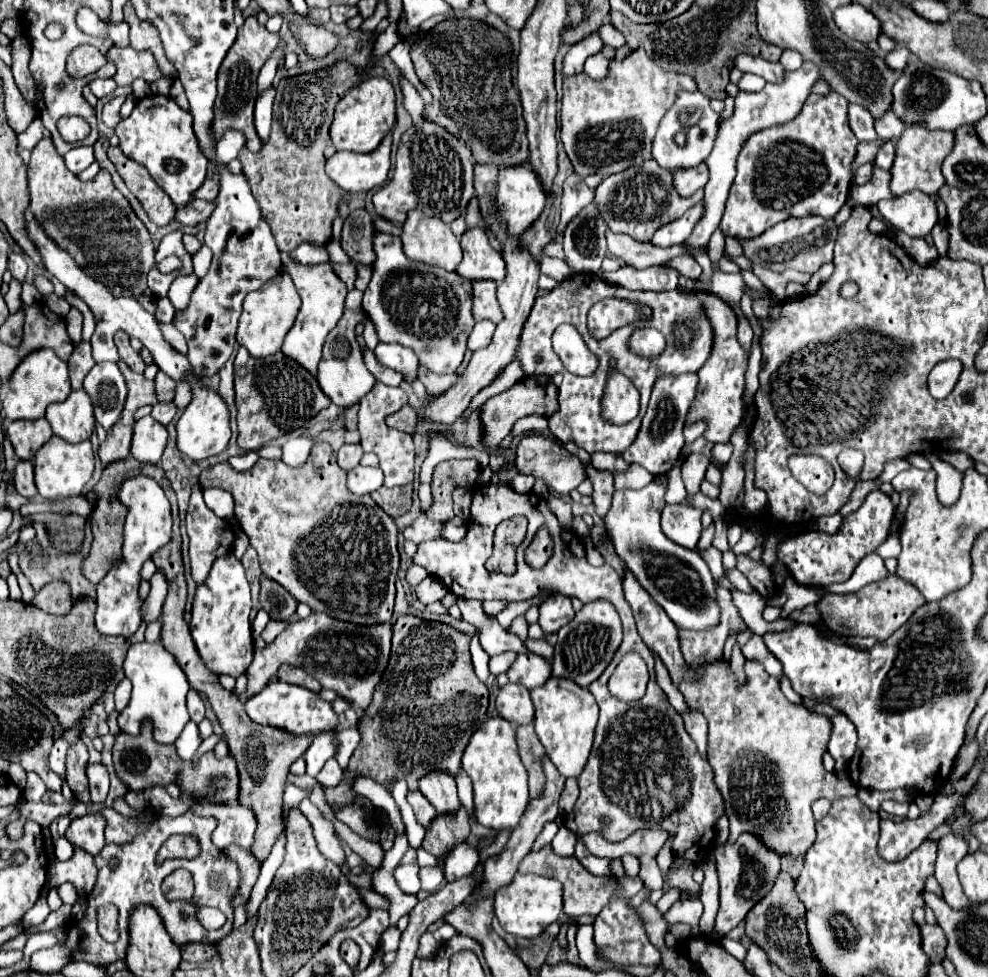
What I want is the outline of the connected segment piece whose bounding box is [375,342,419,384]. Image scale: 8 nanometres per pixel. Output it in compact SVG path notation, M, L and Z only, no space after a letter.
M379 342L375 348L375 356L381 364L385 364L387 368L393 368L397 372L403 374L403 378L411 384L417 378L417 356L413 354L413 350L401 346L401 344L383 344Z

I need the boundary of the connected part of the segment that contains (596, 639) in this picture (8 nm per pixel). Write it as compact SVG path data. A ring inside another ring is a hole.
M605 600L589 602L585 604L575 618L565 624L557 632L559 640L555 644L555 656L553 656L553 676L557 678L569 678L577 682L581 688L587 688L595 678L603 674L607 664L611 662L615 650L621 644L621 620L613 604Z

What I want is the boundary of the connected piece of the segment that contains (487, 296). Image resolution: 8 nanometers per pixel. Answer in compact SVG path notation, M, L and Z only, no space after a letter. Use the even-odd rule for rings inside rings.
M493 280L473 282L473 316L475 320L491 320L495 324L501 322L503 314L495 296L497 284Z

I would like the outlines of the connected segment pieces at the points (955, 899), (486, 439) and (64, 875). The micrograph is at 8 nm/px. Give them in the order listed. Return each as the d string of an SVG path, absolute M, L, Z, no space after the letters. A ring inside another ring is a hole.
M945 834L939 842L937 842L937 862L935 862L935 878L943 890L943 898L945 902L949 902L949 906L953 908L965 908L971 906L971 902L965 898L961 882L957 878L957 864L959 860L969 852L969 844L967 840L953 836L953 834Z
M521 378L517 384L513 384L509 390L491 396L483 406L481 406L481 426L483 426L483 434L481 434L481 444L487 448L497 448L501 444L501 440L511 432L513 424L529 414L541 414L541 416L551 416L557 412L557 388L553 386L553 382L547 378Z
M75 850L73 858L65 864L51 864L49 866L49 884L55 888L63 882L71 882L81 898L87 898L89 892L95 886L97 880L97 868L93 862L93 856L83 852L83 850Z

